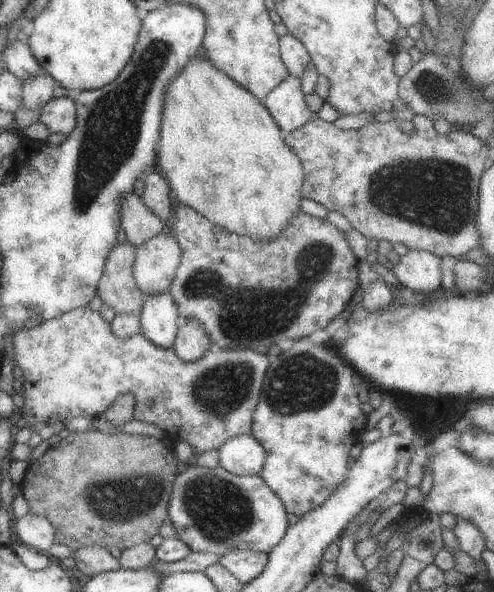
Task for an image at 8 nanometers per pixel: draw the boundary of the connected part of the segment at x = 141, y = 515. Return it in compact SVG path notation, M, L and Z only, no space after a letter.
M122 429L119 431L120 432L115 435L109 435L99 430L84 433L71 432L70 436L62 439L55 448L49 446L41 458L37 458L34 462L29 462L25 476L19 484L21 495L23 495L23 498L29 503L29 509L32 514L45 516L45 518L51 522L51 525L56 531L56 543L59 545L68 546L75 551L82 547L91 547L94 545L105 549L116 546L123 552L130 547L150 542L158 534L161 524L166 520L168 516L168 503L170 495L172 494L173 480L181 469L179 461L173 452L173 448L166 446L163 442L152 437L126 434Z

